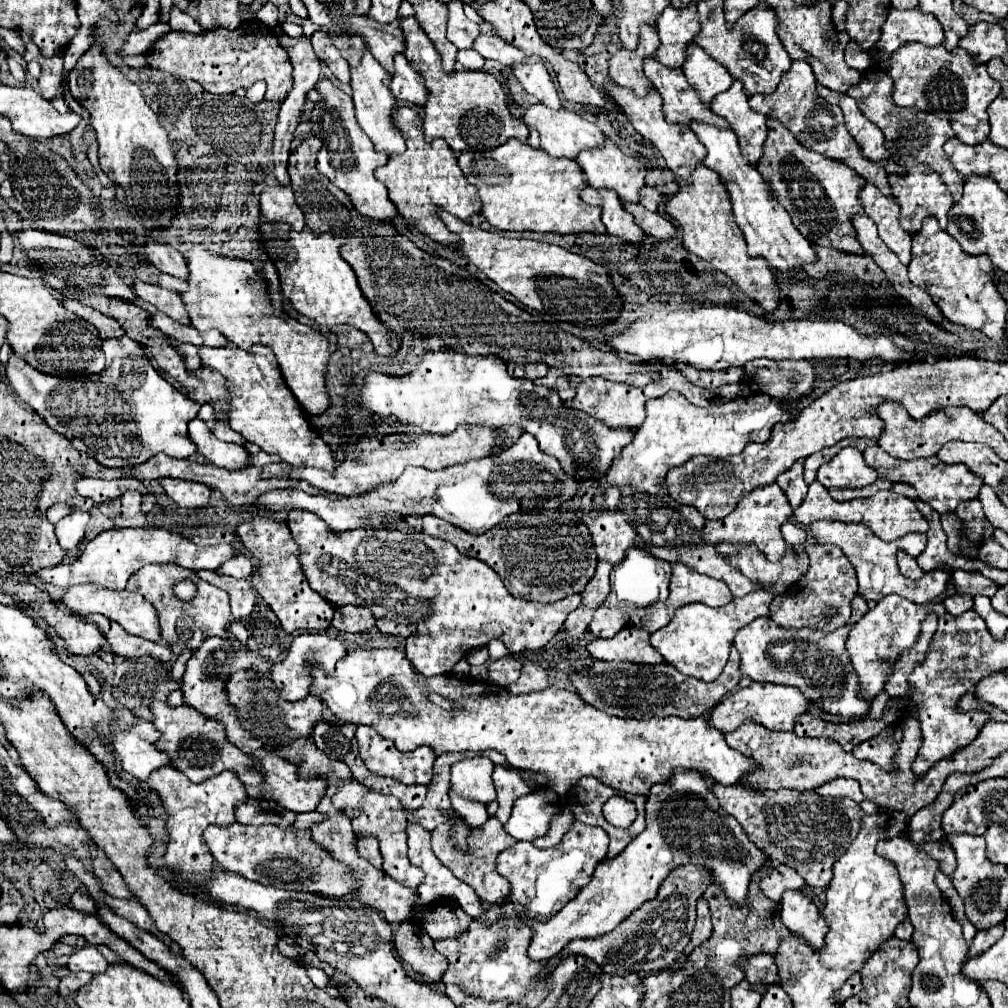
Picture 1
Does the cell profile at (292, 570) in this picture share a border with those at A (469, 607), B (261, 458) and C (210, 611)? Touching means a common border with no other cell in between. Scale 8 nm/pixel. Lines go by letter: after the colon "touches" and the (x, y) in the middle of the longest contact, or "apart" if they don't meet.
A: touches (303, 571)
B: apart
C: apart

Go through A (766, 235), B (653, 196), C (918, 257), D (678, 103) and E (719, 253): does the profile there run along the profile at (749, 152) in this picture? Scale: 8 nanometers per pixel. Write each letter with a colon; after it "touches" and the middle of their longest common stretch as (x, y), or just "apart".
A: touches (740, 148)
B: apart
C: apart
D: touches (718, 114)
E: apart

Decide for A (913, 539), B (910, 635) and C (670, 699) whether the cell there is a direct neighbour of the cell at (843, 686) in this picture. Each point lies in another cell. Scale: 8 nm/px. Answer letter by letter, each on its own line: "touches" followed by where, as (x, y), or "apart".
A: touches (861, 596)
B: touches (851, 661)
C: touches (739, 660)

